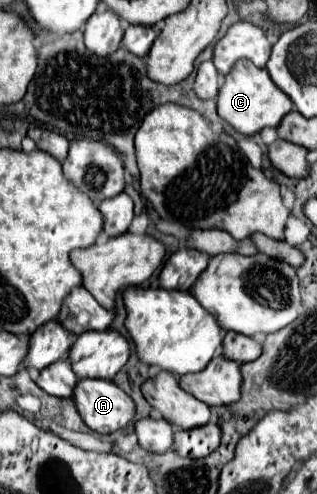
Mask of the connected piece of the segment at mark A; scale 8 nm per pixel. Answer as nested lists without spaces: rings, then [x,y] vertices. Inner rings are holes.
[[[81,379],[73,401],[85,425],[101,435],[123,429],[135,417],[133,399],[113,381]]]

